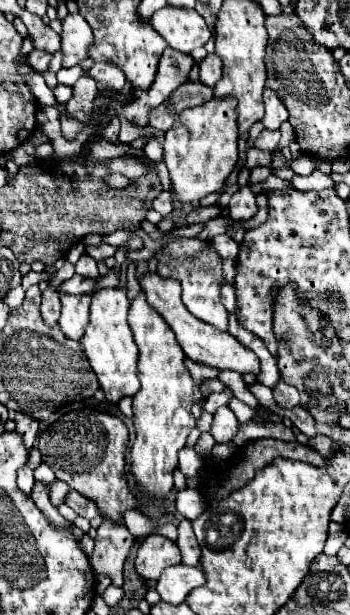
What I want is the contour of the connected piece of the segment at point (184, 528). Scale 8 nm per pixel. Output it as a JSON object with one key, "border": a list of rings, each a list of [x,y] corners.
{"border":[[[184,519],[178,525],[178,541],[176,543],[182,551],[182,563],[184,565],[198,565],[200,563],[200,547],[198,547],[196,535],[194,535],[188,519]]]}

